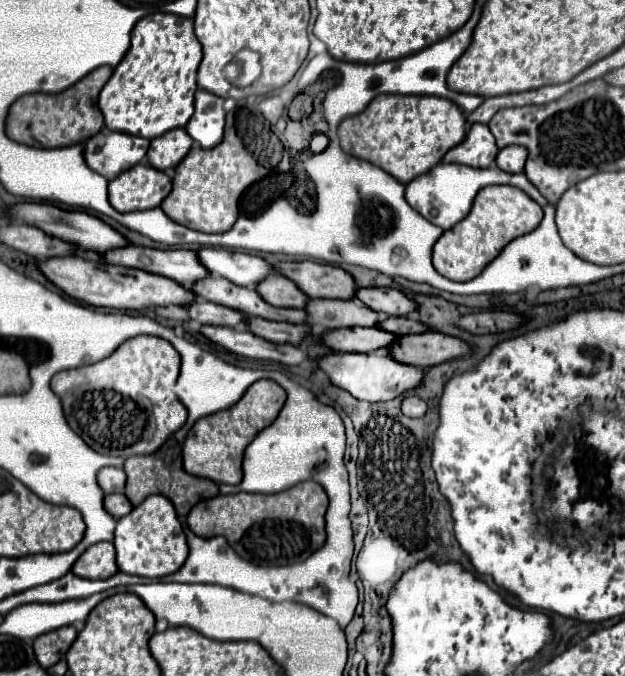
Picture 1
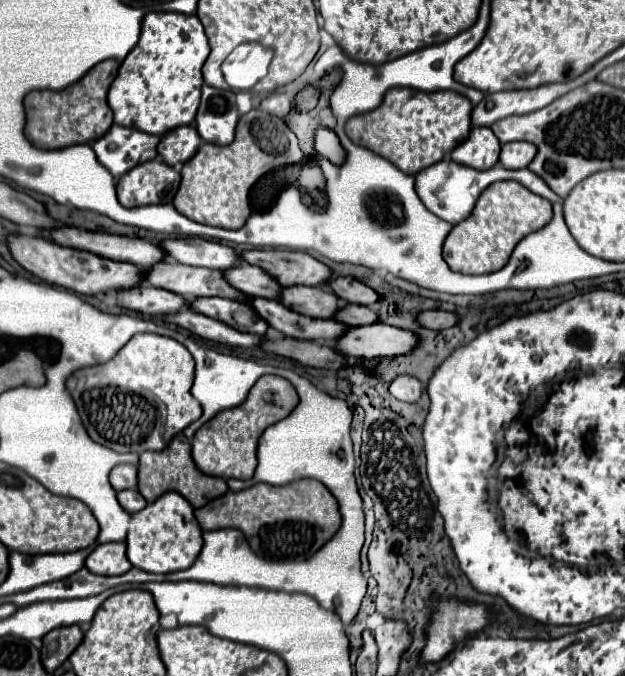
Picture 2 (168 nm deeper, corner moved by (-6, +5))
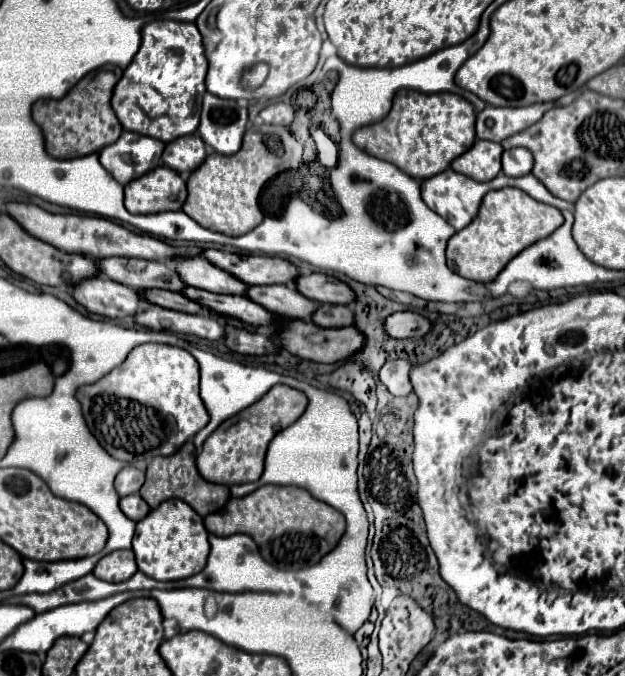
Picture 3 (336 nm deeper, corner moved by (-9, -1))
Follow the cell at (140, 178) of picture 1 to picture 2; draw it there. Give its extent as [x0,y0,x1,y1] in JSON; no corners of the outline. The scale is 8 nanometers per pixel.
[117,162,179,208]

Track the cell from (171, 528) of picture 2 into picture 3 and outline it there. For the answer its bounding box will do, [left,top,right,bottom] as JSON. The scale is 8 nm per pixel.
[132,498,210,580]

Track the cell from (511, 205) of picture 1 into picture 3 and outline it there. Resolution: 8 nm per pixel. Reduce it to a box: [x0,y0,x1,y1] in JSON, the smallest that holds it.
[448,188,564,282]

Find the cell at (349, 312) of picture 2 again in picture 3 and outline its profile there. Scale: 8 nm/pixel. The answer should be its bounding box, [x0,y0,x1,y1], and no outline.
[312,304,354,328]

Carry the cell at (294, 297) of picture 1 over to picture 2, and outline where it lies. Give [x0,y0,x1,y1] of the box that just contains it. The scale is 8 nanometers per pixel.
[223,264,283,300]

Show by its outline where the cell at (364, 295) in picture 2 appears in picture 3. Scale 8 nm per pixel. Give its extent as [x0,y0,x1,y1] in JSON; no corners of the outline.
[296,272,354,304]

